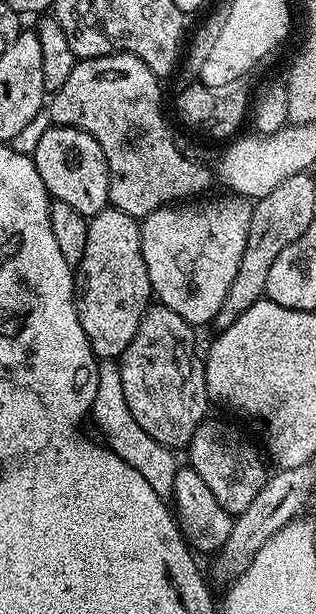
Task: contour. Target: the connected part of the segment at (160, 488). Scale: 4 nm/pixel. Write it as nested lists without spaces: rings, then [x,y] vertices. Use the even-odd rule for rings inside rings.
[[[100,362],[97,373],[97,397],[93,397],[89,415],[90,418],[95,418],[96,425],[103,430],[102,438],[111,451],[117,453],[121,461],[133,465],[133,469],[137,469],[137,473],[141,473],[141,477],[149,481],[157,497],[161,497],[164,501],[170,500],[173,477],[177,470],[176,452],[172,448],[153,441],[153,437],[149,437],[149,433],[145,433],[145,429],[141,429],[141,425],[133,421],[133,413],[129,413],[129,405],[125,405],[125,388],[121,386],[118,362]]]

